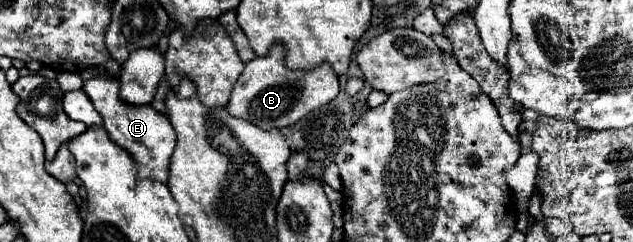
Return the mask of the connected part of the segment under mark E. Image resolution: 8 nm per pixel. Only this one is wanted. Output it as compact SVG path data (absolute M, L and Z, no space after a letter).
M95 75L83 83L83 91L93 101L95 109L103 117L103 125L109 137L127 149L141 165L141 177L151 177L167 183L169 157L173 153L173 127L165 121L165 115L155 111L151 105L127 105L119 97L119 79L113 75Z

